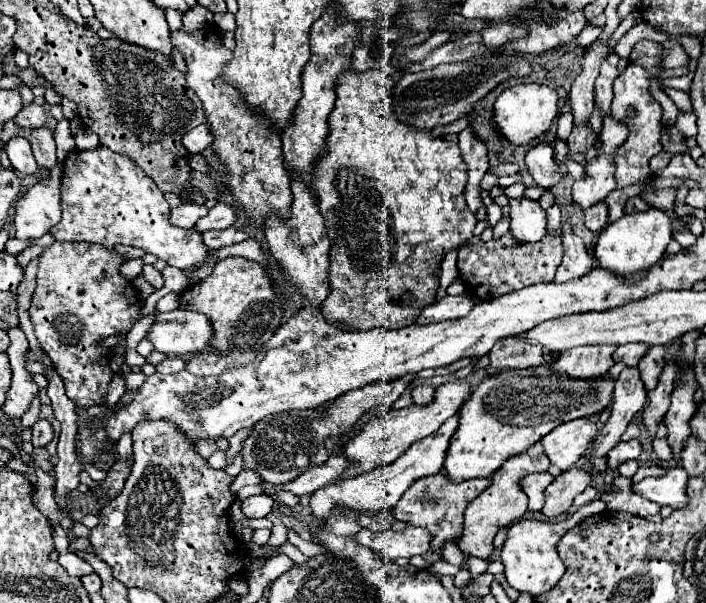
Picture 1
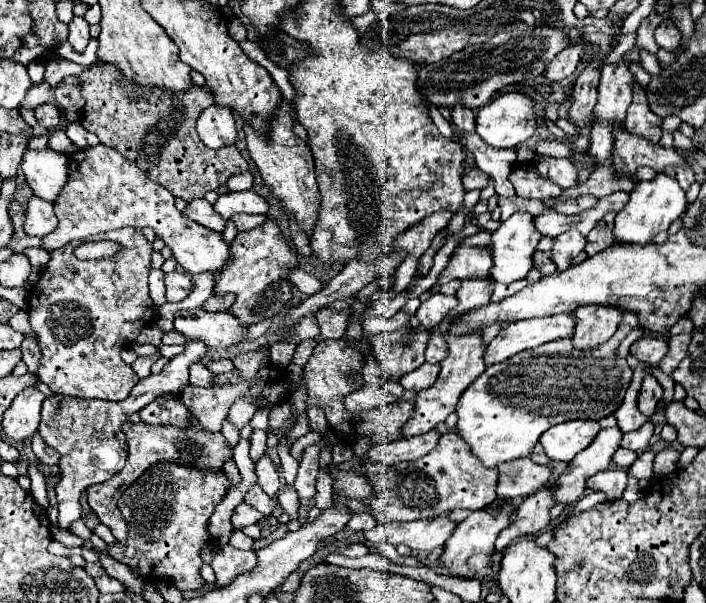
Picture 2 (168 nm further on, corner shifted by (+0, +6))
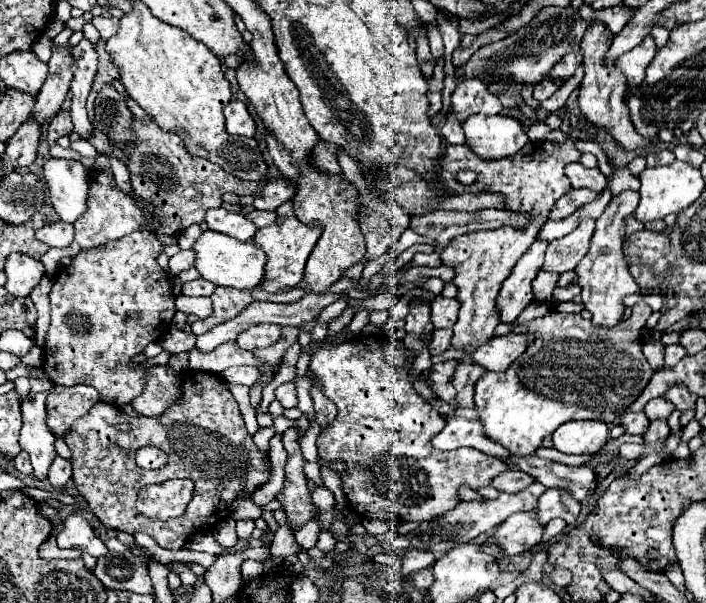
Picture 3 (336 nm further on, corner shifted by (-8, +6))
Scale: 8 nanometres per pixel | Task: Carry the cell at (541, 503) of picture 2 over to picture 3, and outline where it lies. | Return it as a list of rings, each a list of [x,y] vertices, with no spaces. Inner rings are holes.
[[[536,509],[526,513],[514,513],[502,525],[498,525],[492,537],[486,539],[486,551],[494,555],[494,543],[498,543],[504,547],[506,555],[512,557],[516,553],[536,547],[542,541],[544,531],[546,527],[540,525]]]

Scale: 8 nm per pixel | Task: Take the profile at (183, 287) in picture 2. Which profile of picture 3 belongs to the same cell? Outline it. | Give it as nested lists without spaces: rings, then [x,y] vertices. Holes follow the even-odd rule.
[[[196,279],[196,281],[182,285],[182,295],[186,295],[186,297],[208,297],[214,293],[214,289],[216,289],[216,285],[212,285],[210,281]]]

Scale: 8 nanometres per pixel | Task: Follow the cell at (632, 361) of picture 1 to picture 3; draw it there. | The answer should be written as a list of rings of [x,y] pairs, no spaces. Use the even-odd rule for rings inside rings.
[[[668,345],[664,347],[664,365],[676,365],[684,357],[684,347],[682,345]]]

